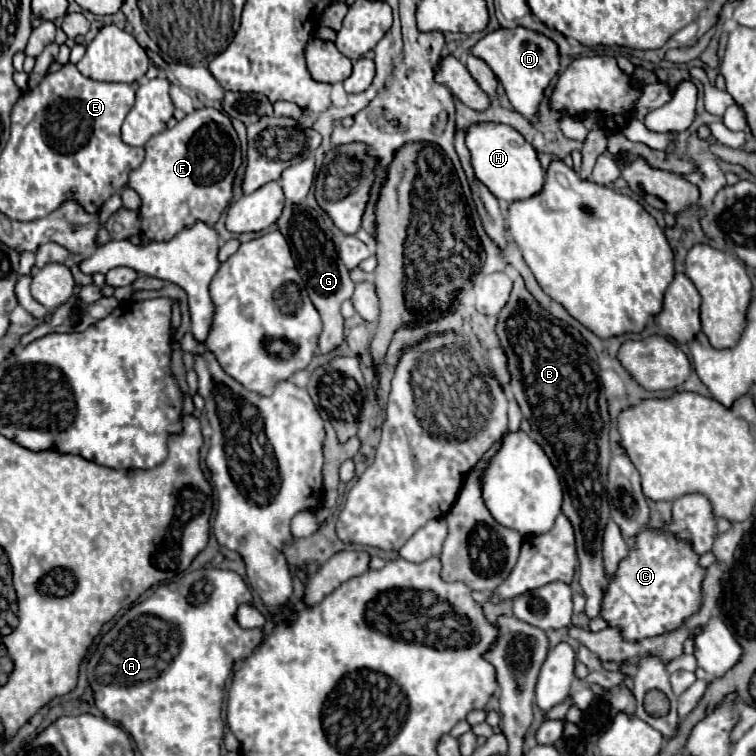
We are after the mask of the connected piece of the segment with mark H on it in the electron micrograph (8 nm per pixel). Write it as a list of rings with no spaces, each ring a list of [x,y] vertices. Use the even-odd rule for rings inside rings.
[[[495,122],[471,124],[465,134],[469,152],[473,158],[475,176],[499,198],[499,200],[523,200],[537,194],[543,188],[545,172],[537,160],[535,148],[511,126]]]

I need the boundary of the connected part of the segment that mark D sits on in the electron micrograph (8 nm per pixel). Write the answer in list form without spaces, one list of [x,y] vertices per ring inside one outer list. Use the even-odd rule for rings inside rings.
[[[517,26],[515,30],[499,28],[499,30],[487,34],[485,38],[481,38],[471,48],[471,54],[475,54],[477,58],[481,58],[489,64],[489,68],[495,72],[497,80],[503,84],[513,108],[521,116],[525,116],[529,122],[539,122],[537,112],[539,112],[539,104],[545,96],[545,88],[559,72],[557,44],[551,38],[547,38],[535,30],[523,28],[523,26]]]

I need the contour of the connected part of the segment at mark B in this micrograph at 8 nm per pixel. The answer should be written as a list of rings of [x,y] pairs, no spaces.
[[[521,276],[513,278],[511,298],[503,306],[501,314],[497,316],[495,332],[509,362],[511,380],[509,380],[507,392],[517,400],[523,416],[533,424],[529,436],[537,444],[541,444],[541,448],[549,456],[563,484],[563,514],[571,520],[577,536],[579,582],[587,600],[585,614],[589,618],[597,618],[601,616],[601,598],[609,584],[609,578],[603,568],[603,558],[601,558],[601,538],[609,520],[609,502],[607,502],[605,486],[607,486],[607,464],[611,460],[611,440],[609,440],[611,418],[607,412],[607,400],[605,400],[605,390],[599,376],[595,350],[581,336],[579,330],[575,330],[567,322],[561,324],[559,318],[553,320],[553,316],[545,308],[541,308],[541,304],[529,294]]]

